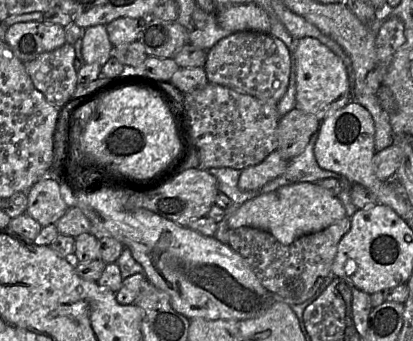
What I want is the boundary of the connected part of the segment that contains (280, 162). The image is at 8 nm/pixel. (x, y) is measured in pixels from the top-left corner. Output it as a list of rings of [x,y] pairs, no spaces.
[[[277,150],[271,152],[262,162],[241,170],[238,188],[243,192],[260,189],[268,182],[281,176],[287,169],[289,161]]]

